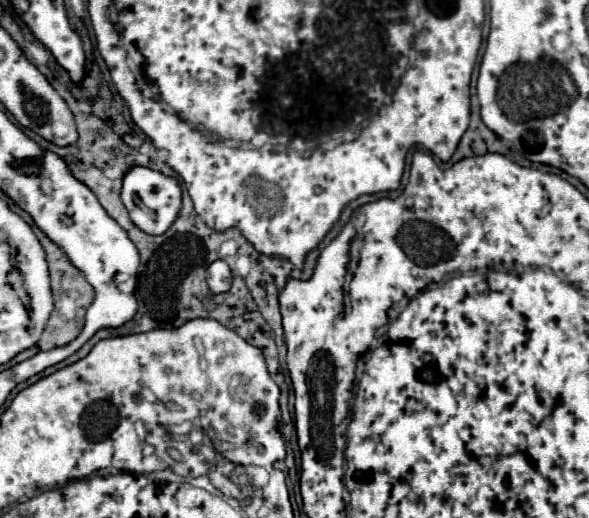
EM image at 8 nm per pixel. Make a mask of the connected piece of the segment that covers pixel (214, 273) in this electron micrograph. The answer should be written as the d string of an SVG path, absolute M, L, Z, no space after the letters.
M216 260L206 268L206 280L214 294L224 294L232 286L232 272L224 260Z

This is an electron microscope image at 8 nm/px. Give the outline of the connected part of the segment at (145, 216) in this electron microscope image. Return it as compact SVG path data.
M136 166L124 176L122 186L122 202L130 214L130 220L146 234L164 234L170 224L176 220L178 210L182 206L180 186L174 178L168 178L160 172L154 172L150 168Z

